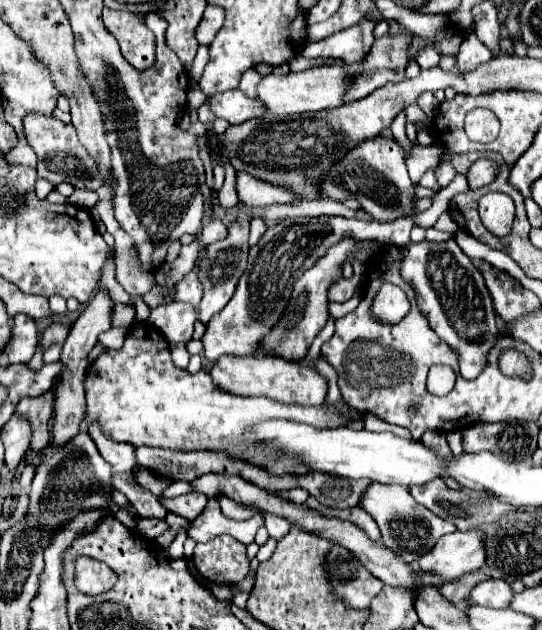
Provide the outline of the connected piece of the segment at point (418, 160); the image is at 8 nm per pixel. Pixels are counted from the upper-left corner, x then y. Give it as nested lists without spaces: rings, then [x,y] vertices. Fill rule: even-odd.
[[[413,144],[413,150],[411,154],[407,156],[407,166],[409,166],[409,172],[411,176],[423,176],[423,172],[427,168],[431,168],[431,164],[439,164],[439,148],[433,144],[433,148],[425,148],[425,146],[419,146],[419,144]]]

